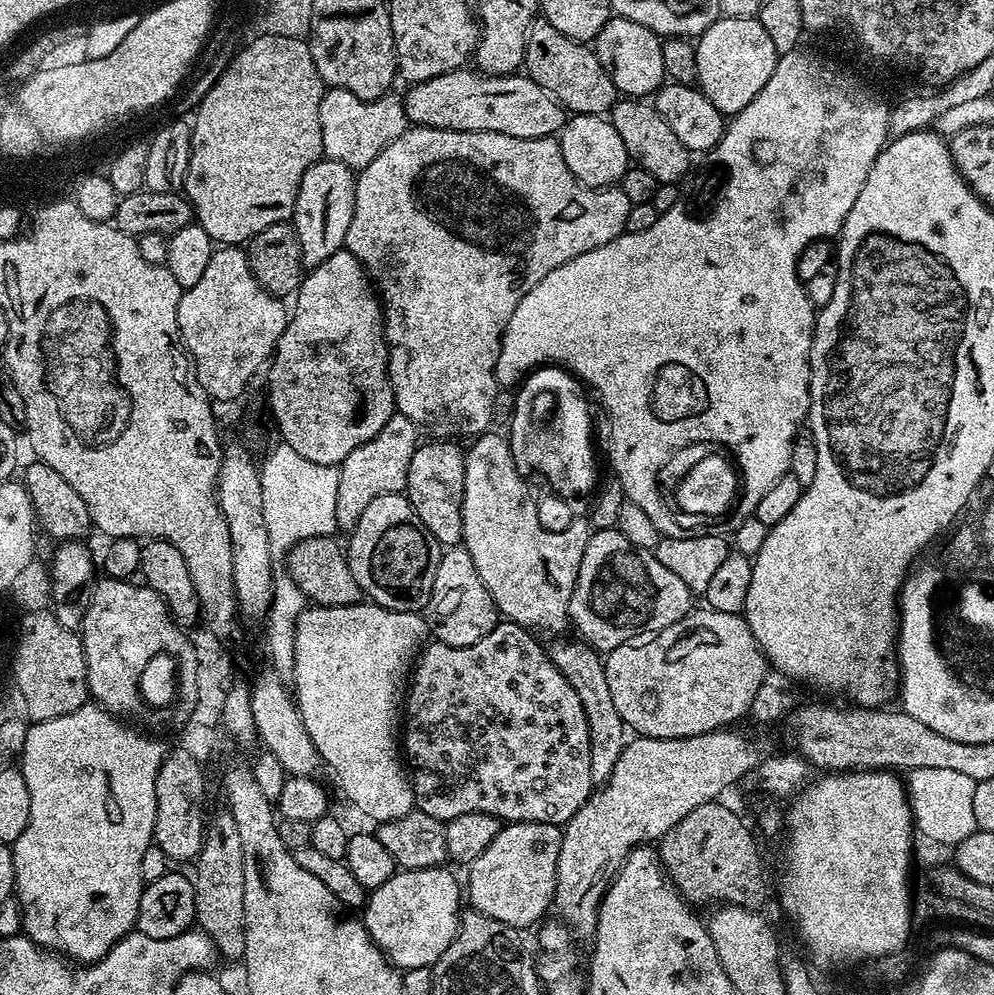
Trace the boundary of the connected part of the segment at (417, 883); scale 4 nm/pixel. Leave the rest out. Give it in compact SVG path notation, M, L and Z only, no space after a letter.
M441 866L397 870L382 886L371 889L367 897L362 909L363 926L397 969L431 969L456 936L462 915L462 884L446 869Z

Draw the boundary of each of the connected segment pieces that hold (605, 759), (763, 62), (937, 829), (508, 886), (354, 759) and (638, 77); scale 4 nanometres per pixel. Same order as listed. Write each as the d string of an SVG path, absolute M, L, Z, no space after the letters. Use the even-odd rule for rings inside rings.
M579 638L573 640L556 640L550 646L550 655L554 666L574 686L574 694L578 694L578 702L582 702L582 710L586 714L586 726L590 730L590 778L593 785L605 784L614 770L618 758L622 758L622 750L626 743L626 725L622 714L614 707L614 698L610 694L610 686L606 682L606 670L601 653L591 648Z
M723 18L714 21L695 41L697 56L697 81L700 91L718 106L725 114L742 111L770 82L770 74L774 74L778 54L774 50L774 42L762 30L759 19Z
M914 770L907 773L906 791L912 806L912 819L917 833L936 844L955 846L977 831L974 822L976 781L954 770Z
M508 822L501 827L496 837L490 842L490 846L486 846L486 850L482 850L482 854L478 854L478 858L474 858L472 864L467 865L468 884L466 880L466 900L468 900L473 909L482 914L486 914L486 918L494 918L498 922L506 922L506 926L517 930L525 930L531 924L539 925L545 919L544 911L553 907L554 901L552 895L556 889L556 871L558 870L558 850L560 849L560 833L561 829L554 824L535 824L534 822Z
M371 602L347 604L344 608L325 608L323 606L308 606L298 618L298 626L294 634L294 699L296 709L302 714L302 722L306 726L306 734L310 734L310 742L318 750L321 761L336 775L342 791L348 795L348 800L360 812L365 812L372 822L383 822L402 818L414 810L416 796L412 793L412 781L409 769L402 759L402 744L398 733L402 728L402 705L406 700L406 685L410 680L410 673L429 639L428 621L420 612L395 612Z
M613 15L602 26L594 41L594 51L602 66L611 74L617 93L624 98L648 98L665 83L662 40L646 26L625 16Z

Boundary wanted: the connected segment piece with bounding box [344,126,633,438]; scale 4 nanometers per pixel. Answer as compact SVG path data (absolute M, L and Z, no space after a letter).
M409 127L403 132L374 162L359 169L356 176L356 201L354 202L354 218L350 218L350 230L346 230L344 248L364 267L375 291L382 301L384 314L384 341L388 344L388 377L392 383L392 393L396 403L396 412L410 418L417 429L424 428L432 438L475 438L483 436L492 424L492 407L498 391L496 383L496 363L500 353L500 344L504 340L504 331L510 322L510 314L550 270L570 262L570 258L578 258L578 254L586 254L586 250L594 250L614 238L624 235L626 214L630 214L632 204L622 194L619 186L610 188L588 188L574 174L570 174L570 166L566 166L566 158L562 158L560 141L556 136L546 138L510 138L510 134L494 134L493 132L455 132L449 128Z

